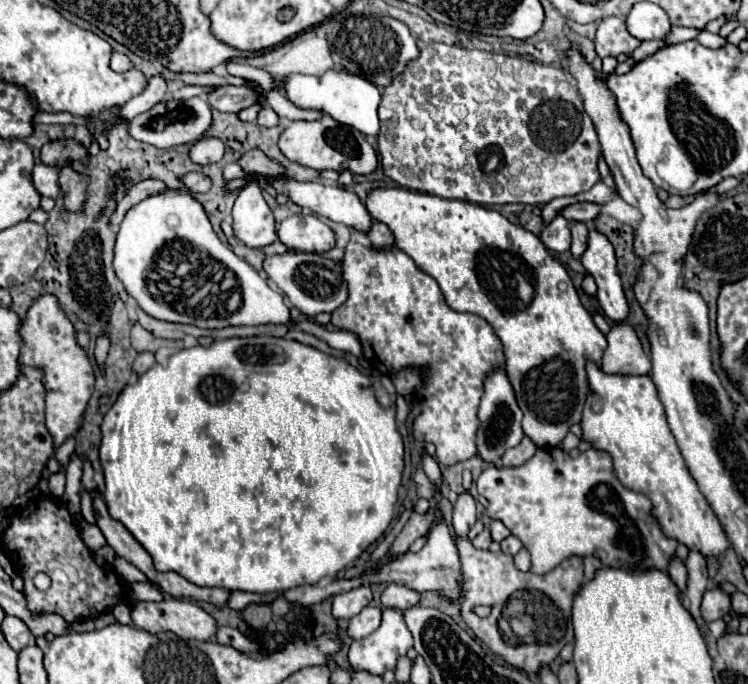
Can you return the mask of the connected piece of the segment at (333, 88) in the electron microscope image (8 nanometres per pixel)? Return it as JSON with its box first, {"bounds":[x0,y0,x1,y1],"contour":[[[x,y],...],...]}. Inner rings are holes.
{"bounds":[284,71,380,137],"contour":[[[326,71],[320,77],[314,75],[288,75],[284,79],[286,97],[304,109],[318,109],[328,113],[338,123],[356,127],[364,135],[376,137],[380,133],[378,125],[378,103],[380,103],[380,91],[376,85],[368,83],[366,79],[360,79],[358,75],[350,75],[346,71]]]}

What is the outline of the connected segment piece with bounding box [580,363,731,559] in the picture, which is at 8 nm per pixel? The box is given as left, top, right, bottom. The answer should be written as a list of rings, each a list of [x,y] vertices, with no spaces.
[[[594,363],[586,365],[586,373],[588,373],[588,383],[590,383],[590,395],[586,399],[582,423],[580,423],[584,431],[584,439],[590,441],[594,449],[604,449],[612,455],[614,471],[626,489],[648,495],[648,499],[652,501],[652,517],[656,519],[660,531],[666,537],[676,539],[678,543],[686,545],[690,551],[702,553],[706,559],[710,557],[720,559],[731,544],[728,543],[728,537],[724,535],[724,529],[720,527],[720,521],[716,519],[714,511],[708,507],[704,495],[700,495],[696,481],[692,479],[692,475],[688,475],[684,457],[680,455],[674,435],[666,423],[664,405],[658,397],[652,375],[636,375],[636,377],[604,375],[604,371],[596,367]]]

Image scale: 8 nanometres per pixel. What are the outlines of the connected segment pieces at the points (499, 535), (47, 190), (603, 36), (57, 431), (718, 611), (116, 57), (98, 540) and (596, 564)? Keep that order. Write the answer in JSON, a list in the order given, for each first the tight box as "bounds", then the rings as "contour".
[{"bounds":[490,521,510,543],"contour":[[[492,521],[492,523],[490,523],[490,537],[492,537],[492,541],[500,543],[500,541],[506,539],[508,535],[510,535],[510,531],[504,527],[504,523],[500,523],[500,521]]]},{"bounds":[32,165,60,199],"contour":[[[34,165],[32,169],[32,185],[34,189],[44,195],[56,199],[60,195],[60,187],[56,187],[60,167],[50,167],[50,165]]]},{"bounds":[594,15,640,57],"contour":[[[614,15],[602,19],[594,39],[598,57],[608,57],[608,55],[616,57],[620,53],[632,55],[632,51],[640,45],[640,41],[628,33],[624,21],[626,21],[624,17],[614,17]]]},{"bounds":[20,295,94,449],"contour":[[[42,295],[28,311],[26,319],[22,321],[20,327],[20,335],[24,339],[24,347],[22,347],[22,355],[20,355],[20,363],[22,365],[32,365],[32,367],[42,367],[44,369],[44,387],[46,387],[46,427],[54,439],[54,447],[58,449],[68,437],[76,435],[80,425],[82,425],[82,415],[84,409],[88,405],[88,399],[94,391],[94,369],[88,361],[88,355],[82,347],[78,347],[74,331],[72,331],[72,323],[68,323],[68,317],[64,315],[64,311],[60,311],[60,305],[56,303],[54,295]]]},{"bounds":[702,589,732,623],"contour":[[[708,589],[704,593],[704,599],[702,599],[702,617],[710,623],[714,619],[722,619],[732,607],[732,601],[730,601],[730,595],[726,595],[724,591],[720,589]]]},{"bounds":[110,53,134,71],"contour":[[[112,53],[112,63],[110,63],[110,67],[112,67],[114,71],[130,71],[130,69],[134,69],[134,63],[132,63],[124,53]]]},{"bounds":[80,521,104,551],"contour":[[[82,521],[80,523],[80,537],[88,545],[88,549],[92,549],[92,551],[104,547],[104,535],[102,535],[102,531],[96,525],[90,525],[90,523]]]},{"bounds":[584,557,602,581],"contour":[[[586,557],[584,559],[584,581],[594,579],[594,573],[602,567],[602,563],[596,557]]]}]

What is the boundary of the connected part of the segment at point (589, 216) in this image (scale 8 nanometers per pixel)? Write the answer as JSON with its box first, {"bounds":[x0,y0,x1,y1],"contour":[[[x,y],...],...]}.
{"bounds":[558,203,600,223],"contour":[[[574,203],[564,207],[562,211],[558,211],[558,215],[562,215],[564,219],[574,219],[574,221],[582,221],[582,223],[590,223],[598,217],[600,213],[600,205],[596,203]]]}

